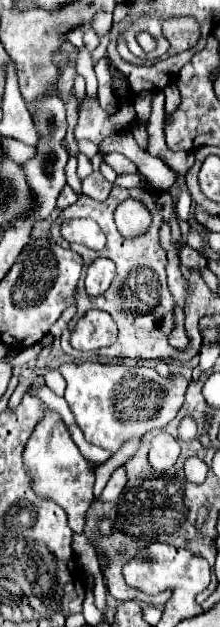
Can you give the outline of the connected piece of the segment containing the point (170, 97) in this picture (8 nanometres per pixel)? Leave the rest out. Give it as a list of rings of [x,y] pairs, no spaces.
[[[169,84],[169,86],[165,86],[165,112],[167,114],[173,114],[175,110],[177,110],[177,106],[179,106],[179,90],[177,90],[177,86],[175,84]]]

